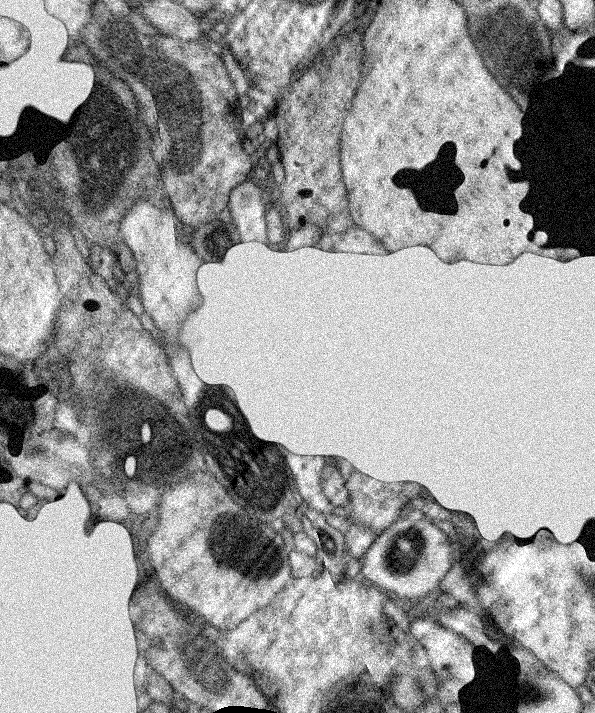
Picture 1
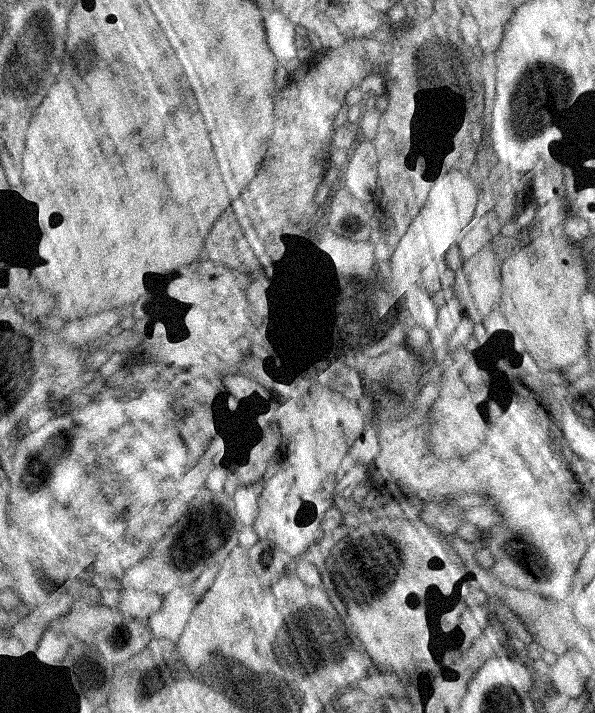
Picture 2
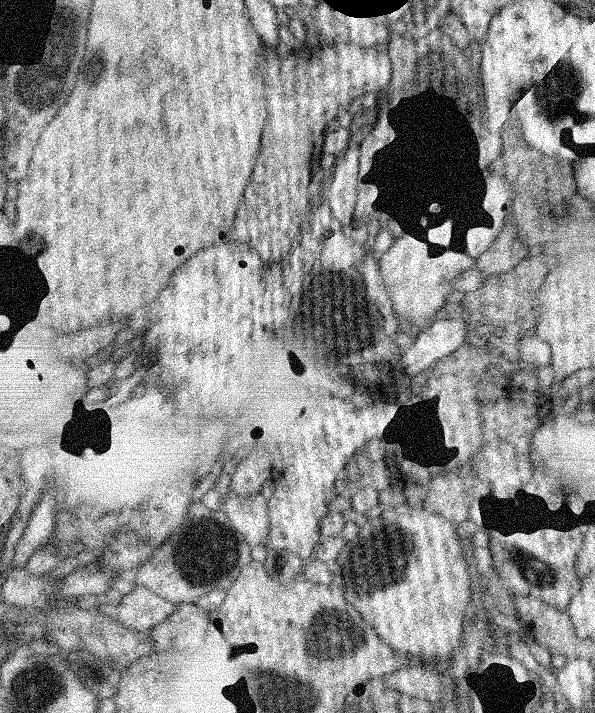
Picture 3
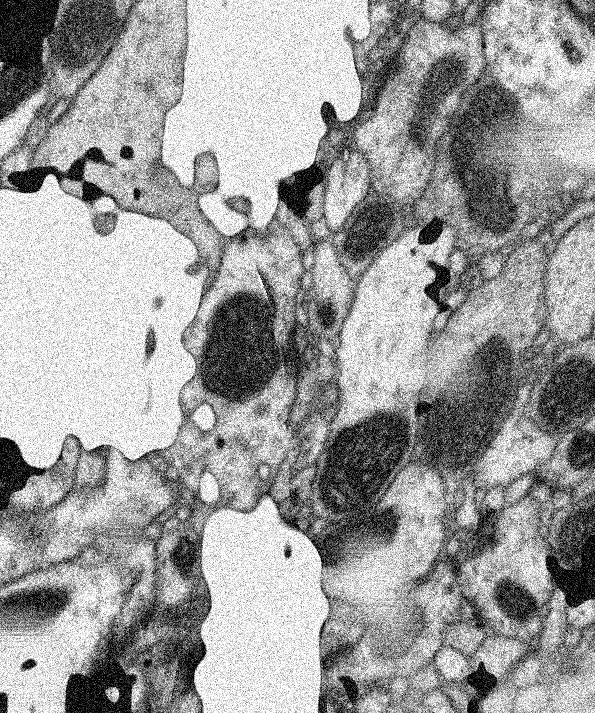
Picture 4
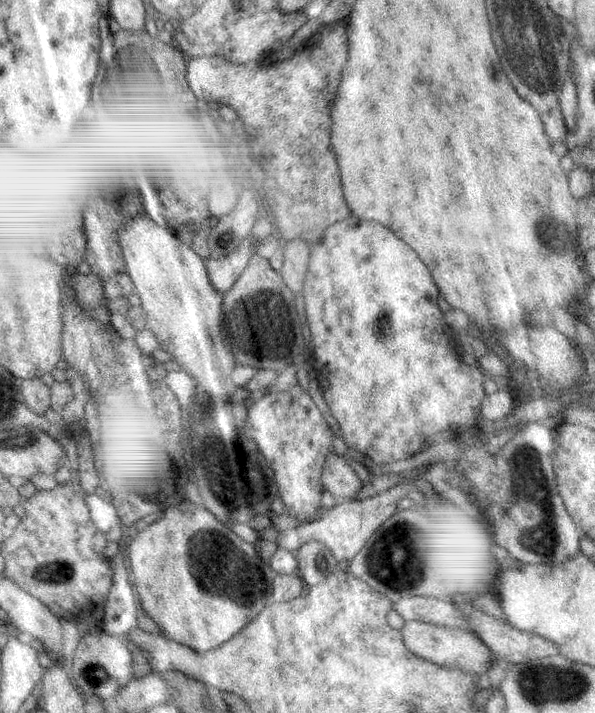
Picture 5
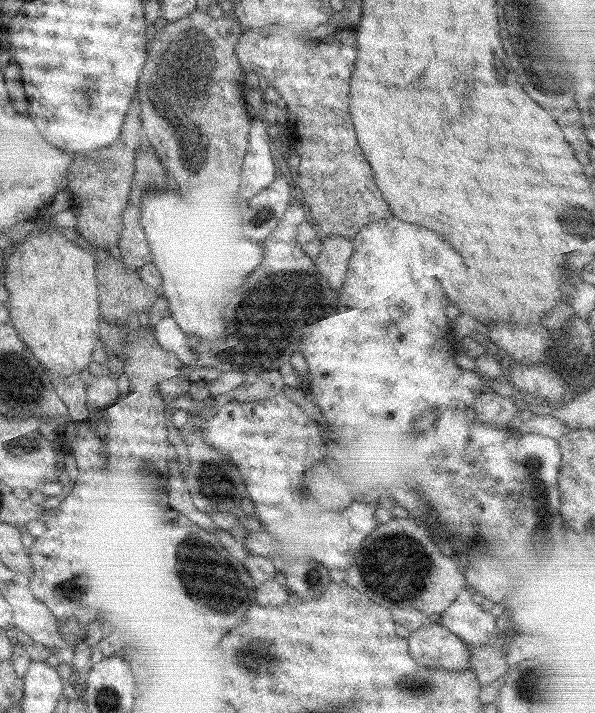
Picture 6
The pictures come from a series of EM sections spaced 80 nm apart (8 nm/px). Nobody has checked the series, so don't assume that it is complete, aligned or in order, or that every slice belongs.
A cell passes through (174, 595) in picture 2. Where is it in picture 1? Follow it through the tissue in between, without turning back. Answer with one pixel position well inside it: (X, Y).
(451, 657)

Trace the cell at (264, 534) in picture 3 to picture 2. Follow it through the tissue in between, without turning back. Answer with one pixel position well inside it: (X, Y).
(248, 500)

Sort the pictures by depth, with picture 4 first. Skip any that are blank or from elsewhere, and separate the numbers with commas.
4, 1, 5, 6, 3, 2

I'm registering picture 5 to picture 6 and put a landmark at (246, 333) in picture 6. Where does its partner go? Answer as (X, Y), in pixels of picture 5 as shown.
(234, 345)

